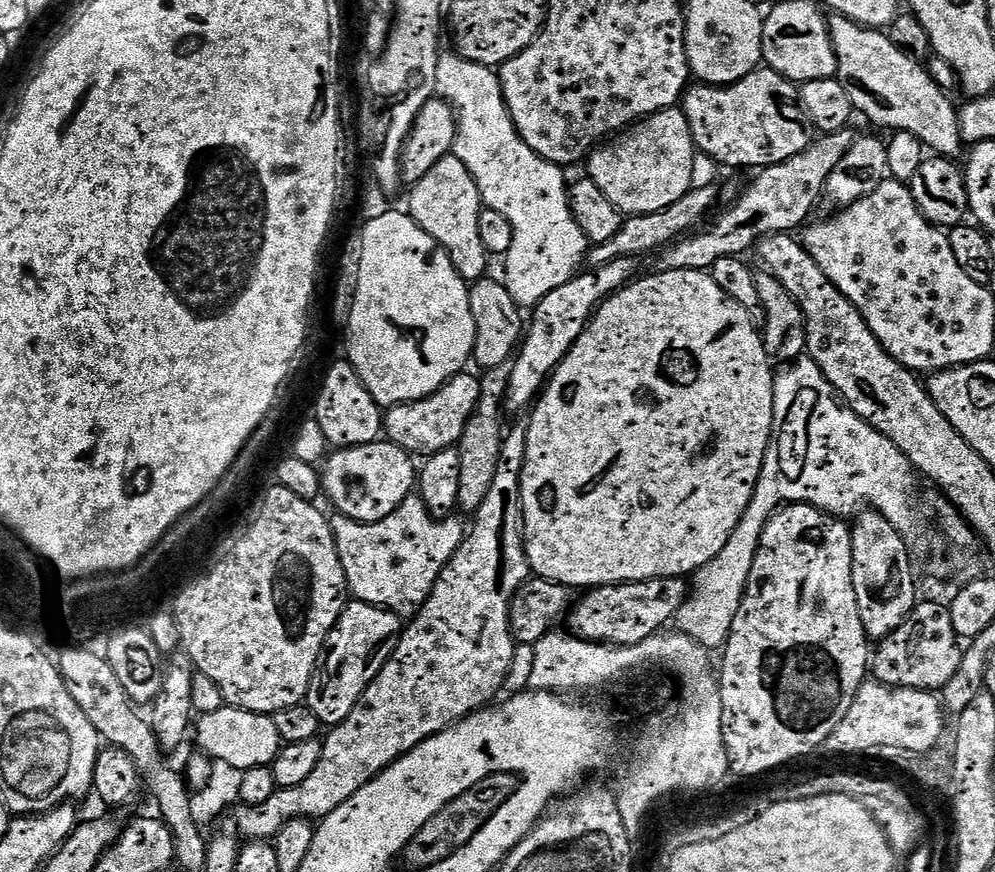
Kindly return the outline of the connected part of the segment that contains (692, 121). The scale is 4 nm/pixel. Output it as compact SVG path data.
M767 66L757 68L733 84L693 83L682 97L682 107L697 149L723 167L725 164L728 168L768 168L771 164L786 162L786 158L794 158L794 154L802 154L814 139L804 107L800 105L799 87Z

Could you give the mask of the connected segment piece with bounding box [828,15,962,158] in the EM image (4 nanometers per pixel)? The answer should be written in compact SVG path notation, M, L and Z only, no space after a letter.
M833 15L828 21L830 38L836 55L835 79L846 86L846 94L850 94L850 102L857 113L860 112L872 124L880 128L890 128L895 132L909 132L914 138L921 141L925 149L931 150L937 156L949 158L959 157L962 141L960 138L960 116L957 105L952 105L953 97L943 92L934 82L932 75L921 61L906 58L894 42L883 31L875 28L863 28L845 16Z

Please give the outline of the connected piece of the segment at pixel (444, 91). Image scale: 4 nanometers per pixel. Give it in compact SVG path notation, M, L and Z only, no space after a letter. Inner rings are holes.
M455 51L447 52L438 58L436 96L448 101L458 110L452 155L466 166L466 170L470 170L480 191L483 207L498 210L498 214L502 214L502 218L510 222L512 241L507 256L502 260L504 264L502 282L506 290L510 290L510 298L514 298L519 308L531 310L538 302L542 302L542 298L546 298L546 294L550 294L550 290L558 290L558 286L570 282L572 277L581 271L590 245L568 206L569 185L564 184L565 169L534 154L534 150L530 150L530 146L522 142L508 113L497 69L470 62Z

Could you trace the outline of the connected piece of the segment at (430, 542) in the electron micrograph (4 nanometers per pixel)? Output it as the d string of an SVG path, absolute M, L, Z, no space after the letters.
M416 494L406 497L402 506L394 510L394 514L373 524L359 524L356 520L339 514L333 515L330 523L338 546L338 558L348 579L349 593L367 604L387 608L401 618L415 616L416 611L424 605L434 582L438 582L438 574L442 574L466 535L465 525L460 525L456 518L434 519Z

